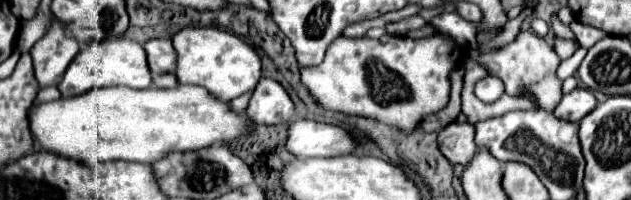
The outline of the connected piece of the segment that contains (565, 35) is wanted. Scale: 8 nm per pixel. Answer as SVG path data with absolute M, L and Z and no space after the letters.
M553 16L551 30L555 32L555 36L557 36L557 38L563 38L563 40L575 40L575 34L573 34L567 26L563 26L563 24L557 20L557 16Z

